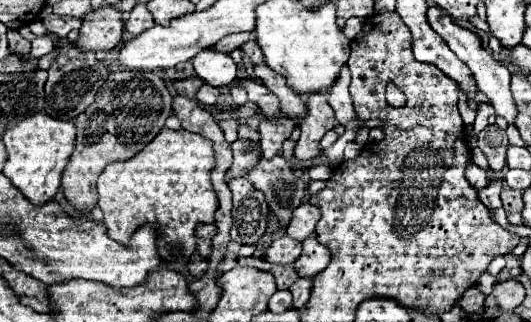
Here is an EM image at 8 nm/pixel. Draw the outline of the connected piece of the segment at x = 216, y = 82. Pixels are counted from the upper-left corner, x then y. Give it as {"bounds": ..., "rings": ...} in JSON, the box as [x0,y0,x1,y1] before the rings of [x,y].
{"bounds":[192,49,236,89],"rings":[[[204,49],[192,59],[192,63],[196,75],[210,87],[220,89],[236,79],[236,63],[226,53]]]}

